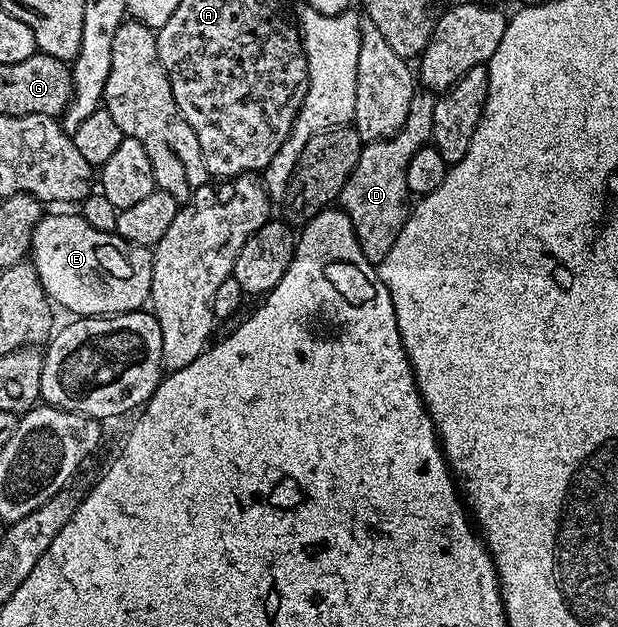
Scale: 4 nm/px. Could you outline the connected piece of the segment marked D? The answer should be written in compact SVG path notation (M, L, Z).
M417 90L410 98L410 109L402 128L385 140L366 143L362 147L359 162L355 162L355 170L351 170L351 178L347 178L341 191L340 207L347 214L347 218L351 218L355 238L365 257L374 266L379 266L383 258L387 258L391 246L395 246L395 238L399 238L399 230L403 230L411 215L407 162L411 162L415 153L432 141L435 122L434 99L434 93Z

